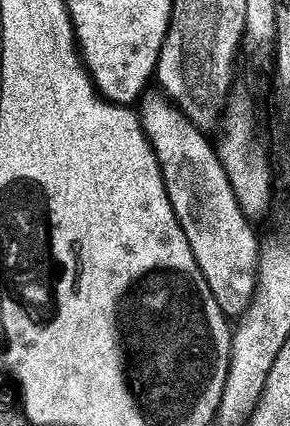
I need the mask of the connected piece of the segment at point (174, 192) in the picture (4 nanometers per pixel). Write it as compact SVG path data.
M160 91L146 92L140 98L139 120L145 138L151 143L155 155L159 159L161 174L167 187L167 199L171 199L175 215L179 219L179 227L183 227L183 235L187 235L187 243L191 243L191 251L195 255L195 263L203 271L207 279L207 287L211 287L211 295L219 303L226 318L233 319L245 312L253 300L253 291L257 288L257 259L259 256L259 237L253 234L250 218L245 216L237 196L233 193L225 169L217 157L214 142L208 141L206 134L192 125L184 113Z

